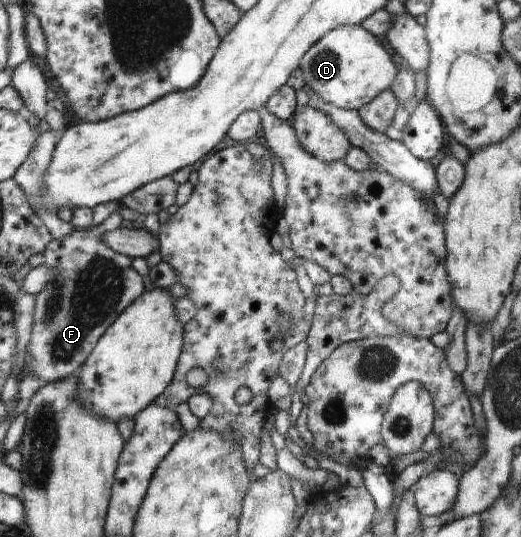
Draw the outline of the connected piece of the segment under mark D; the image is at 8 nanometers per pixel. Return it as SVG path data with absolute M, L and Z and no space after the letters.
M343 25L325 33L305 53L300 69L305 84L325 103L345 110L359 110L371 103L381 91L390 89L399 69L395 68L391 53L385 51L379 39L361 25Z

